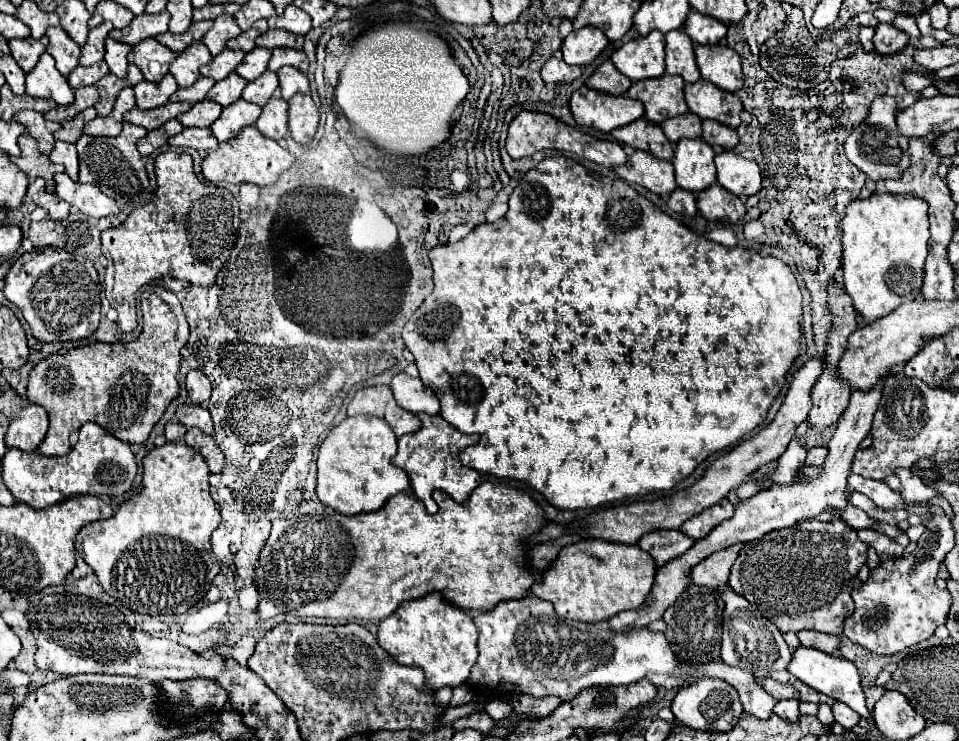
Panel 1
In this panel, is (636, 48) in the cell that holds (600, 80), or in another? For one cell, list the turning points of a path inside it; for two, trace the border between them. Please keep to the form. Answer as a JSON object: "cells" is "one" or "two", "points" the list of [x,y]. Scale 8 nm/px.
{"cells":"two","points":[[609,58],[613,62],[613,65],[615,65],[615,67],[617,67],[617,69],[621,73],[623,73],[623,75],[626,75],[632,82]]}

